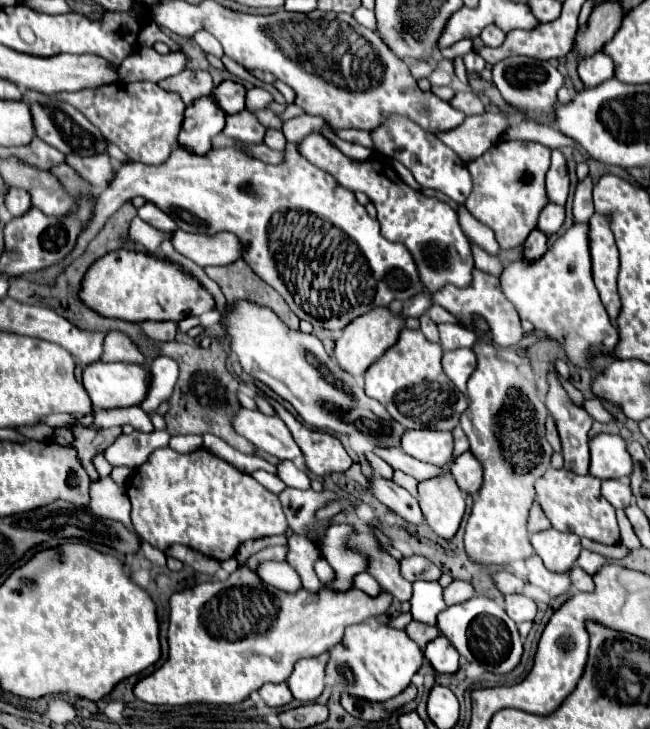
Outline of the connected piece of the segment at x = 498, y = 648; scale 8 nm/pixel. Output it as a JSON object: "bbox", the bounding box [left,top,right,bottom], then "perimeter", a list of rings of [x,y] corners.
{"bbox":[438,597,522,673],"perimeter":[[[474,597],[460,605],[446,607],[438,615],[438,629],[444,637],[450,639],[454,649],[470,663],[482,665],[490,673],[510,673],[522,657],[522,641],[516,629],[516,623],[506,615],[502,607],[498,607],[492,599]]]}

